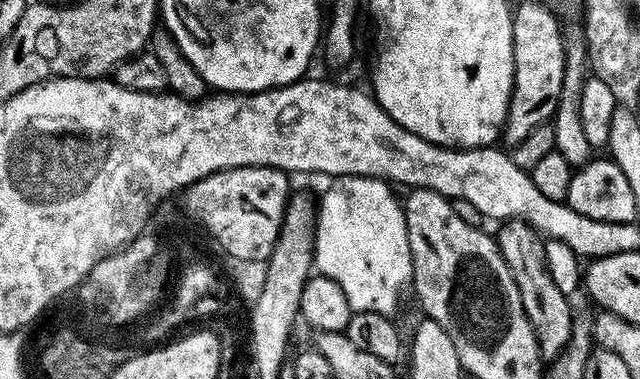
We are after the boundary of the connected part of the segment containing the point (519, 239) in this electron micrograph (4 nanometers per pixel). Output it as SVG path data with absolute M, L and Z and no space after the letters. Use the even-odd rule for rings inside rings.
M511 219L502 222L495 240L499 252L513 274L521 295L522 308L525 309L527 320L530 321L534 335L537 337L538 349L544 362L553 363L566 348L572 331L573 310L569 307L570 300L559 291L548 271L544 255L544 238L534 227L522 219Z

